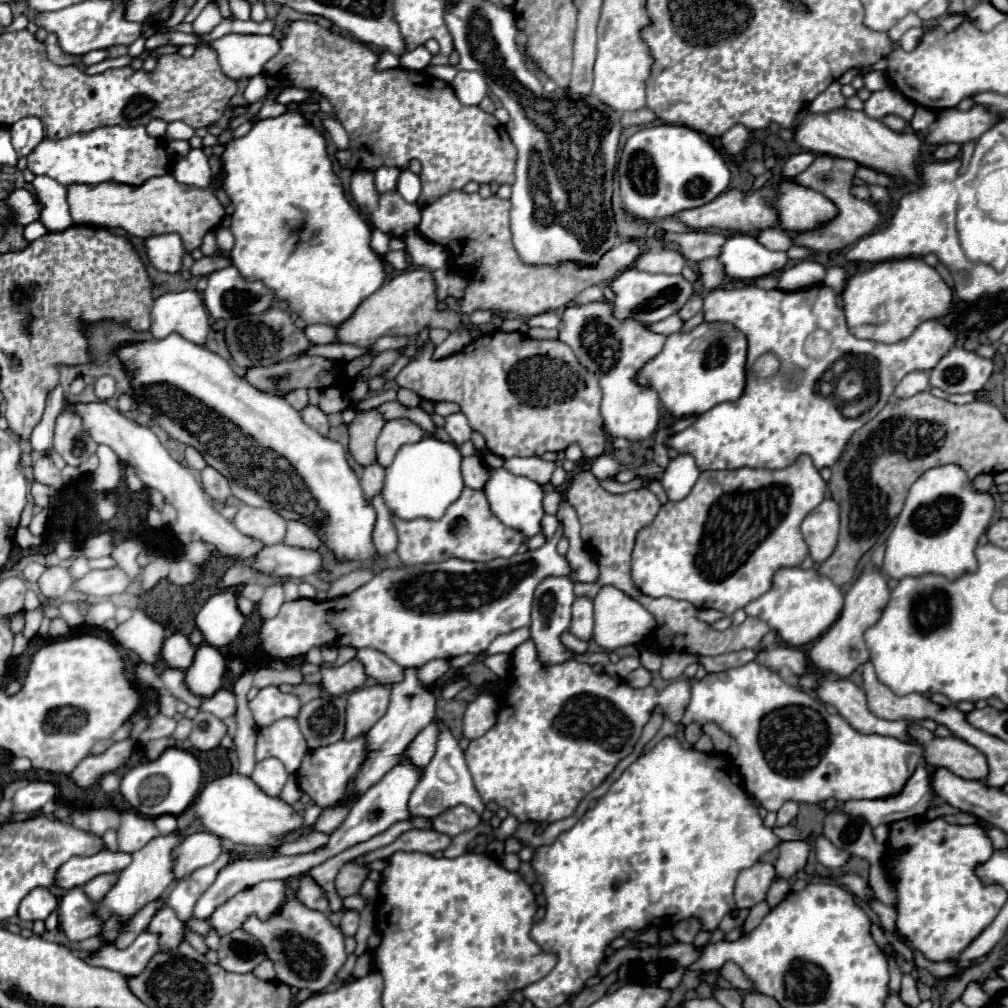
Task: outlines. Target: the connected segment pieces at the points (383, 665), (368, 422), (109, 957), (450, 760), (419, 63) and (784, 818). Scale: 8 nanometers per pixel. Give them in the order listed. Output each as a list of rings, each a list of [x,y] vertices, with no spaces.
[[[358,649],[356,651],[356,661],[362,663],[364,673],[380,683],[396,683],[402,679],[402,667],[396,665],[392,659],[388,659],[384,653],[376,649]]]
[[[372,411],[358,415],[354,423],[348,425],[350,431],[348,451],[358,465],[368,467],[368,463],[376,463],[376,439],[384,429],[384,423],[386,421],[382,419],[382,415]]]
[[[142,931],[128,949],[120,951],[112,943],[108,943],[90,953],[84,961],[96,967],[118,971],[124,977],[132,979],[132,975],[140,975],[144,971],[144,967],[150,963],[156,951],[158,951],[158,937],[154,933]]]
[[[442,725],[440,727],[440,739],[438,739],[436,755],[430,761],[424,777],[420,779],[420,783],[412,791],[410,801],[408,801],[408,811],[412,811],[412,817],[432,819],[432,817],[440,815],[442,811],[446,811],[450,807],[456,807],[456,805],[466,805],[466,807],[474,809],[478,815],[484,811],[484,803],[482,803],[480,795],[476,793],[472,777],[470,777],[470,771],[466,767],[464,751],[460,749],[458,741],[452,737],[452,733],[448,731],[448,727]]]
[[[416,47],[416,49],[412,49],[400,57],[400,67],[420,71],[430,63],[430,59],[432,59],[432,55],[426,51],[426,47]]]
[[[796,801],[784,803],[784,805],[780,807],[780,811],[778,811],[778,821],[776,821],[776,825],[788,825],[788,823],[796,817],[798,807],[800,807],[800,805],[798,805]]]

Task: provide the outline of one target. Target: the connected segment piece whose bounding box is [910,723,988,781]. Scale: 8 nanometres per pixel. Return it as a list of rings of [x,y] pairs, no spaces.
[[[912,723],[910,735],[916,737],[920,745],[924,745],[924,759],[928,765],[946,767],[952,773],[960,775],[962,779],[976,779],[986,781],[988,777],[988,761],[984,753],[980,753],[970,743],[958,737],[938,739],[934,733],[918,727]]]

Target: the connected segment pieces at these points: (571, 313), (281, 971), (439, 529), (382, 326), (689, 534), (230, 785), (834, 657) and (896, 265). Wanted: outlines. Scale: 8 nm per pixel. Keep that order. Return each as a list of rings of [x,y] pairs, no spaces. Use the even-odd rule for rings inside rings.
[[[592,301],[584,305],[570,305],[562,313],[562,327],[558,339],[572,347],[578,361],[598,375],[602,387],[602,417],[604,427],[612,437],[628,437],[628,439],[646,439],[658,427],[658,411],[660,399],[652,387],[644,387],[636,379],[636,371],[654,359],[662,347],[666,335],[652,333],[644,323],[636,323],[636,319],[616,319],[612,311],[612,303],[608,301]]]
[[[294,879],[288,885],[286,891],[288,901],[278,913],[270,917],[270,921],[250,917],[242,929],[254,935],[266,947],[268,957],[274,961],[278,981],[296,989],[310,989],[312,993],[320,993],[330,983],[336,981],[336,975],[346,961],[344,937],[342,931],[328,921],[326,913],[312,911],[302,903],[298,903],[296,893],[298,893],[298,879]]]
[[[464,487],[460,499],[448,507],[442,519],[396,519],[392,515],[392,523],[398,531],[398,557],[404,565],[416,563],[436,563],[448,557],[460,557],[466,561],[492,561],[498,557],[512,557],[524,535],[520,531],[512,531],[506,527],[488,507],[488,501],[482,491],[472,491],[472,487]]]
[[[418,267],[418,269],[392,277],[378,291],[374,291],[368,299],[364,299],[364,303],[360,303],[354,315],[336,327],[336,337],[340,343],[368,347],[376,343],[380,337],[386,337],[386,335],[412,337],[420,333],[424,327],[440,327],[450,333],[464,329],[462,317],[442,315],[440,311],[436,311],[436,289],[434,289],[432,273]]]
[[[808,455],[798,457],[796,463],[792,463],[790,467],[778,469],[778,471],[772,471],[772,469],[748,469],[748,467],[734,469],[734,471],[702,471],[696,485],[692,487],[692,491],[688,493],[686,499],[676,501],[676,503],[670,501],[670,503],[662,505],[662,509],[656,515],[656,519],[652,521],[652,525],[638,533],[636,547],[634,547],[634,553],[632,553],[632,579],[650,597],[664,597],[666,595],[666,597],[672,597],[672,599],[686,599],[692,605],[696,605],[698,609],[712,607],[712,609],[718,609],[718,611],[722,611],[726,615],[732,615],[736,609],[742,609],[752,599],[758,599],[760,595],[764,595],[764,591],[768,591],[768,587],[772,587],[772,577],[780,567],[800,567],[802,565],[802,561],[808,555],[808,545],[806,545],[806,541],[804,541],[804,537],[800,533],[800,523],[814,507],[818,507],[824,501],[824,491],[826,491],[826,483],[822,481],[818,469],[812,465]]]
[[[230,773],[206,783],[196,803],[196,817],[202,821],[206,831],[248,847],[274,845],[276,841],[296,835],[304,829],[302,813],[296,813],[292,805],[284,803],[280,797],[264,795],[264,791],[260,791],[250,777],[240,773]]]
[[[878,569],[864,571],[856,579],[856,583],[852,583],[852,587],[848,589],[840,619],[822,637],[818,637],[812,643],[812,647],[808,649],[808,659],[812,659],[812,667],[816,667],[818,671],[824,671],[824,673],[834,673],[838,677],[850,677],[852,671],[856,671],[860,665],[864,665],[870,659],[870,655],[864,645],[862,635],[868,627],[872,627],[880,619],[882,609],[886,607],[888,599],[890,599],[890,589],[888,589],[888,583],[886,583],[886,577],[882,575],[882,571],[878,571]]]
[[[914,257],[878,263],[872,269],[858,271],[848,279],[842,301],[850,333],[860,339],[872,339],[878,343],[898,343],[900,339],[912,335],[920,323],[928,319],[940,319],[956,311],[952,287],[946,285],[934,267]],[[880,307],[884,307],[884,323],[878,321]]]

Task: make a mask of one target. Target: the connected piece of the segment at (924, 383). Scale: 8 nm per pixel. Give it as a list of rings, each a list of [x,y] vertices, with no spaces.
[[[912,371],[908,373],[894,389],[894,397],[912,397],[920,391],[926,391],[928,389],[928,373],[924,371]]]

